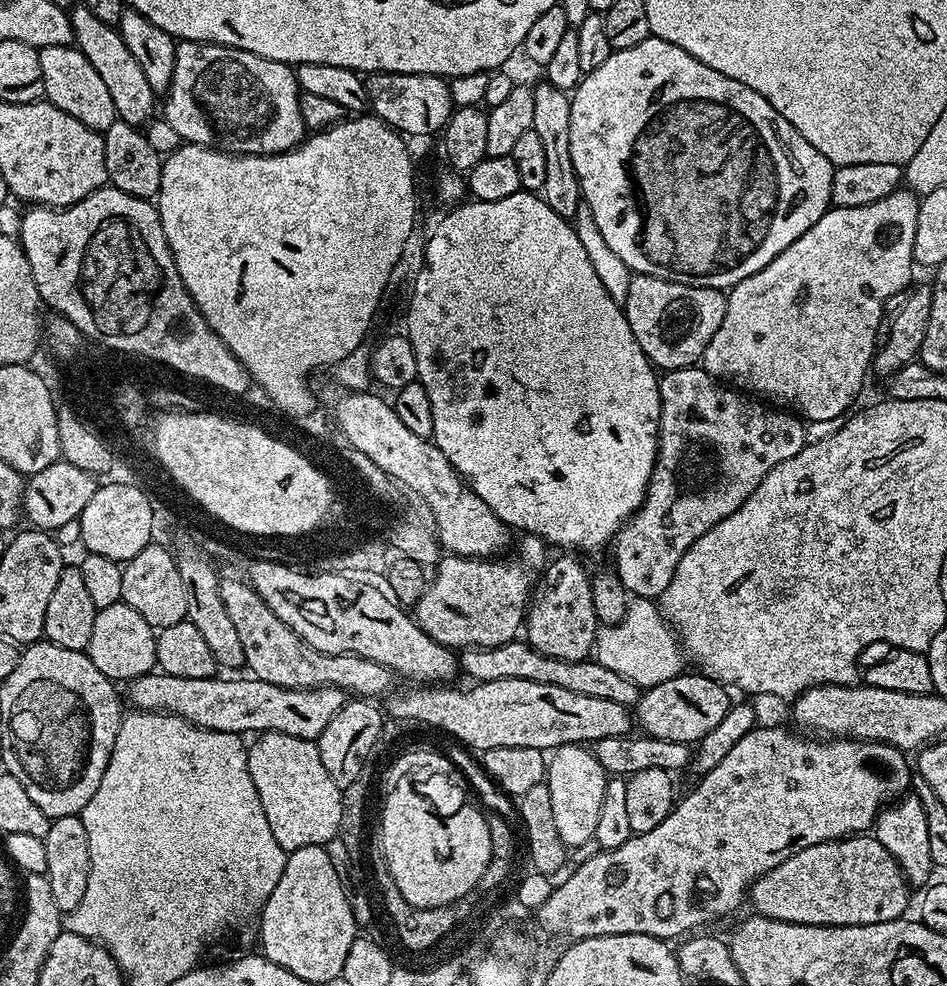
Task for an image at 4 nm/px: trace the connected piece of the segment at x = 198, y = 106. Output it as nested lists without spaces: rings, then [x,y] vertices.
[[[182,40],[176,45],[174,54],[174,78],[168,87],[166,99],[162,104],[163,119],[178,130],[181,141],[189,144],[201,144],[207,148],[219,148],[221,152],[234,152],[237,156],[273,156],[279,152],[289,152],[291,148],[299,148],[306,136],[306,127],[300,113],[300,87],[296,81],[295,71],[289,65],[277,60],[267,60],[258,54],[250,54],[246,50],[227,48],[225,44],[199,44],[193,40]]]

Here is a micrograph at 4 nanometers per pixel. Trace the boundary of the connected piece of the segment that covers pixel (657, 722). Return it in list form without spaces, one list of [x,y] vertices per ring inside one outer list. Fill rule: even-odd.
[[[681,671],[679,676],[639,693],[634,705],[634,720],[643,735],[695,746],[726,718],[734,703],[733,697],[728,697],[729,689],[699,671],[688,671]]]

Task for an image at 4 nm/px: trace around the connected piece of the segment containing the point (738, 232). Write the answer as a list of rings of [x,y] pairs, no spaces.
[[[649,35],[638,46],[613,50],[610,58],[598,66],[598,70],[587,73],[570,99],[570,162],[574,162],[574,174],[580,183],[580,195],[583,203],[590,210],[598,230],[602,230],[602,238],[606,238],[606,246],[626,262],[632,273],[638,276],[653,276],[670,282],[682,282],[686,286],[702,286],[730,290],[742,278],[750,278],[750,274],[758,274],[762,266],[774,262],[790,242],[802,238],[818,218],[828,211],[832,204],[830,198],[830,182],[834,165],[825,156],[818,154],[762,94],[754,94],[750,86],[742,86],[742,82],[734,82],[734,78],[726,78],[726,74],[718,74],[718,70],[710,70],[706,62],[698,62],[682,46],[674,46],[662,38]]]

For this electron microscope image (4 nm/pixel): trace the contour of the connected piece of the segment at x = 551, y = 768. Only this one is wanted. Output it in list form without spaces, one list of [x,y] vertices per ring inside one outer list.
[[[563,744],[551,753],[546,764],[546,783],[550,790],[550,803],[554,806],[554,823],[558,826],[558,838],[562,838],[565,849],[580,848],[583,844],[593,843],[598,830],[598,813],[602,807],[602,794],[606,794],[610,776],[599,764],[591,747],[583,744]]]

